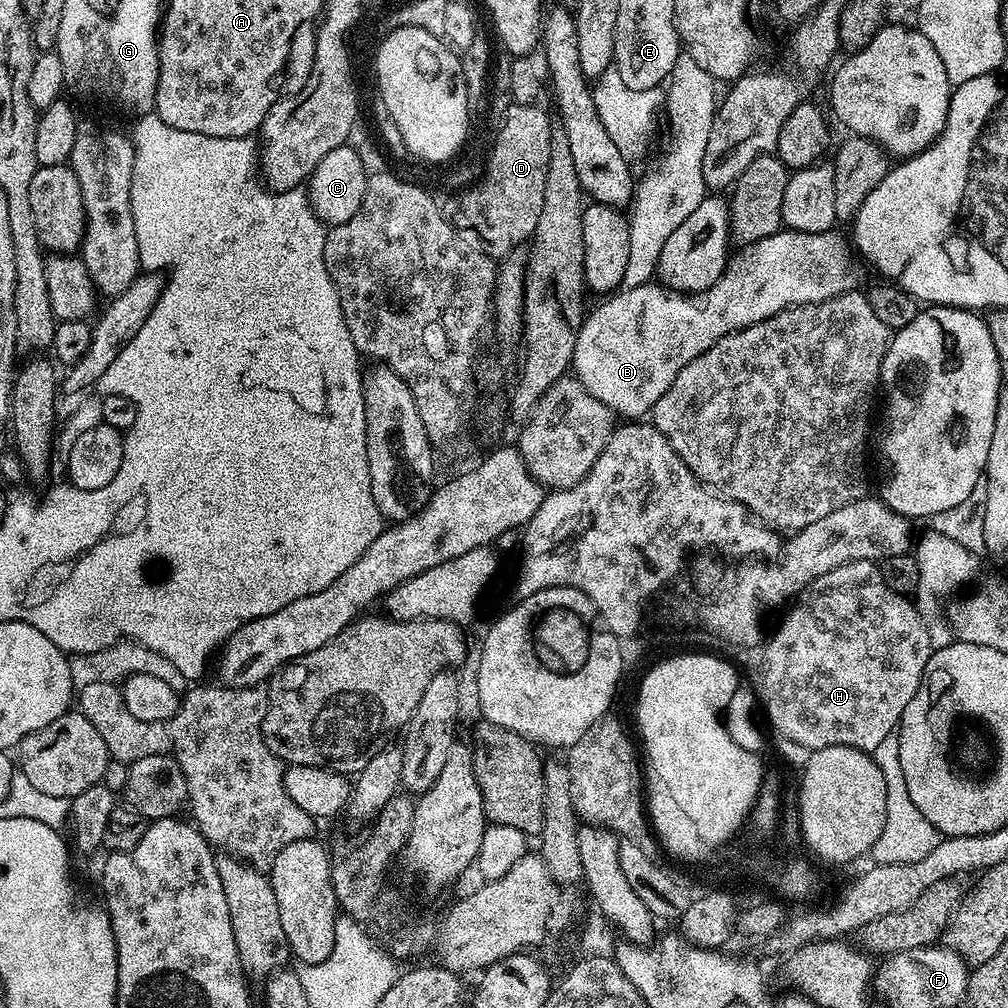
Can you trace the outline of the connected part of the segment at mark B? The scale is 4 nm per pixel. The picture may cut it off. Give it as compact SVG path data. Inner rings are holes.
M781 230L772 236L763 236L758 242L747 244L739 249L740 253L733 255L729 259L728 265L724 267L723 274L710 285L705 292L693 292L685 294L683 292L673 292L667 287L661 286L656 282L638 285L636 288L619 291L616 295L609 297L605 304L600 305L594 312L589 311L583 319L580 332L577 334L576 345L574 346L571 371L575 379L580 381L594 398L598 398L607 408L612 409L613 413L624 415L624 418L640 418L643 414L651 413L652 408L662 398L662 394L674 382L676 375L686 367L695 356L701 356L710 346L714 346L724 336L731 332L741 332L743 328L748 328L751 324L762 322L766 318L776 316L783 308L798 304L821 304L822 301L829 299L841 291L840 283L848 280L852 276L852 256L848 253L848 244L838 234L839 231L830 232L793 232L791 230Z

